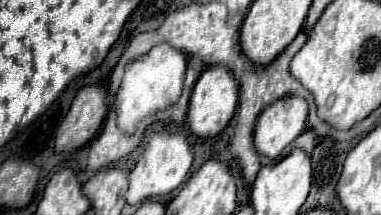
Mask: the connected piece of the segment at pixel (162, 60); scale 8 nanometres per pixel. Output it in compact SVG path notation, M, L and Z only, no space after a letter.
M156 44L148 54L126 66L120 90L116 92L116 114L118 126L124 132L134 132L138 122L148 114L168 108L180 98L186 72L186 54L174 50L170 44Z

